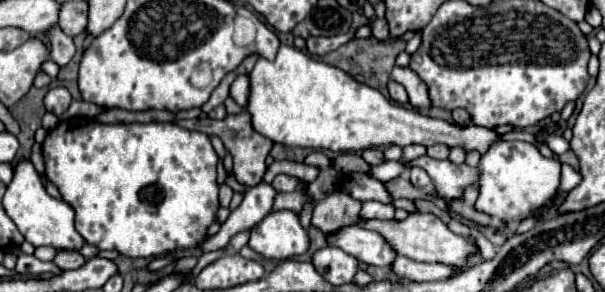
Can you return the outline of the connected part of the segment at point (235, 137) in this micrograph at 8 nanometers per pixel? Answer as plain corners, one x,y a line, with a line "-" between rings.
241,111
239,115
227,115
223,121
215,121
215,119
207,117
207,119
178,120
177,124
190,131
197,130
203,131
207,135
217,135
223,141
225,149
233,155
233,163
235,163
233,165
233,173
235,173
235,179
241,181
241,183
245,183
245,185
249,185
249,187
261,183
263,173
267,169
265,159
267,159
273,143
271,143
271,139
259,135
251,127
251,115
247,115
247,111

